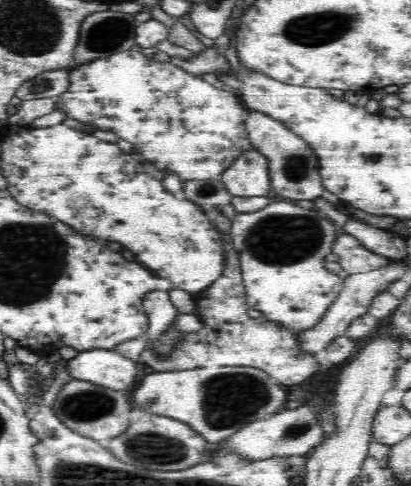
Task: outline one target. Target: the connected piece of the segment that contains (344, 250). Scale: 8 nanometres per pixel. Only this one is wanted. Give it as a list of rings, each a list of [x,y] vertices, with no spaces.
[[[341,231],[332,246],[332,258],[340,263],[344,276],[380,269],[390,265],[392,260],[364,248],[358,239]]]

